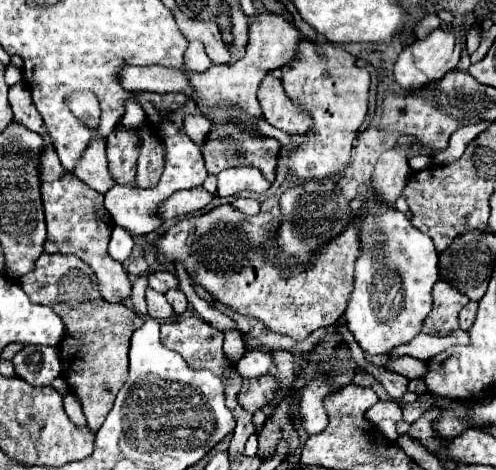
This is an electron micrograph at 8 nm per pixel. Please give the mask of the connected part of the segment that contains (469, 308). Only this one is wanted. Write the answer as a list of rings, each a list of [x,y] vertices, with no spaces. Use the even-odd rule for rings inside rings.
[[[468,302],[462,312],[460,312],[460,330],[468,332],[472,328],[472,322],[476,320],[476,310],[478,310],[478,304],[476,302]]]

